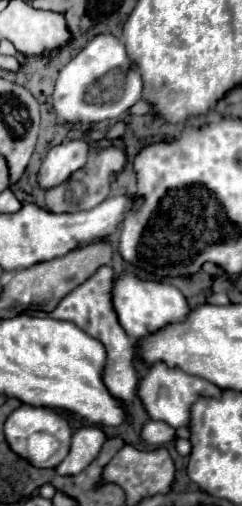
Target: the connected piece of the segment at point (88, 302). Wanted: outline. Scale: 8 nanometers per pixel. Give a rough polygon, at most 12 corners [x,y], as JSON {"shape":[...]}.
{"shape":[[102,266],[52,312],[106,348],[108,392],[132,406],[132,340],[112,308],[114,270]]}

